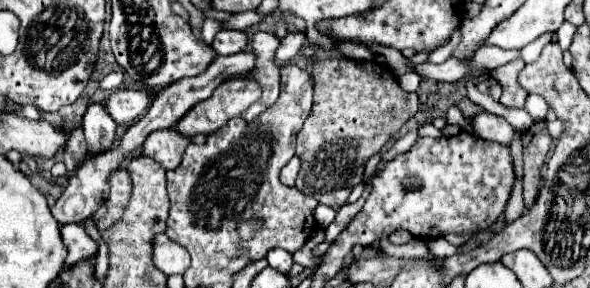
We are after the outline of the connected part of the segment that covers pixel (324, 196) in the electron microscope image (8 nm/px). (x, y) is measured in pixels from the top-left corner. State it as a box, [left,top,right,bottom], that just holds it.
[296,58,420,208]

